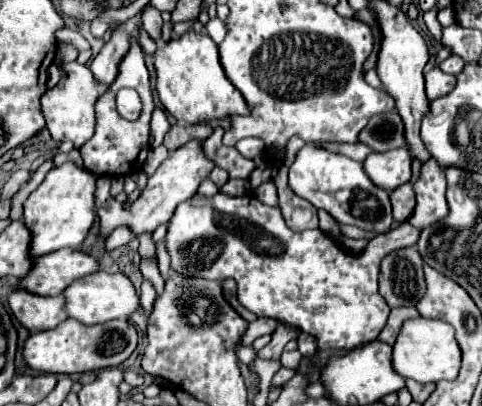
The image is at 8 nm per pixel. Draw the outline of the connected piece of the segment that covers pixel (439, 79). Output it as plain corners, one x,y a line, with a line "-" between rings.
433,68
425,74
425,90
427,90
427,98
429,100
437,100
445,94
449,94
455,86
455,78
441,72
439,68

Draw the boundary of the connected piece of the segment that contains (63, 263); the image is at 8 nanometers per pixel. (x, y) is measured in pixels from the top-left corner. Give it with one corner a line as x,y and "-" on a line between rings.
61,248
57,252
39,256
33,262
29,274
21,280
19,288
27,288
33,294
57,296
73,282
91,272
99,272
99,260
73,248

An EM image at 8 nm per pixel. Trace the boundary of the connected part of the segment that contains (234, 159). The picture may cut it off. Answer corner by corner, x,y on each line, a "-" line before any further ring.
217,126
217,128
213,130
213,134
203,142
205,154
207,154
219,168
227,170
231,178
243,178
243,180
247,180
249,174
251,174
257,166
255,166
253,160
243,158
233,146
225,146
225,144
221,142
223,132
225,132
225,130
223,130
221,126

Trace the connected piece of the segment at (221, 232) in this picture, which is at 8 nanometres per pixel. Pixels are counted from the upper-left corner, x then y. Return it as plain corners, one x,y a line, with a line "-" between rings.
217,192
211,198
195,194
191,196
191,200
185,200
177,206
169,222
167,250
171,254
171,268
175,272
207,280
233,278
237,282
239,302
253,314
285,322
305,334
311,334
313,338
317,338
319,350
351,350
363,342
375,340
387,322
389,306
377,290
381,260
389,252
415,246
419,234
421,230
413,228
409,222
403,222
387,234
375,236
367,244
363,254
353,256
339,248
337,242
325,236
321,230
293,232
291,228
287,228
279,208
265,206
251,192
245,196
227,196
223,192

